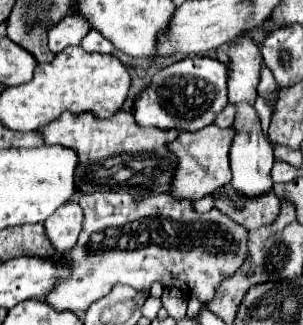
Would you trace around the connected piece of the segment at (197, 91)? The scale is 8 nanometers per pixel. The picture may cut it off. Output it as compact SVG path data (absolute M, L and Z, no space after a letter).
M186 57L164 69L160 69L150 83L136 95L132 105L132 115L138 125L158 127L158 129L178 129L178 131L200 131L206 125L212 125L216 115L226 107L226 65L210 57Z

